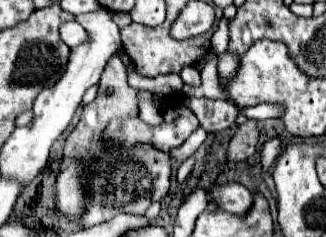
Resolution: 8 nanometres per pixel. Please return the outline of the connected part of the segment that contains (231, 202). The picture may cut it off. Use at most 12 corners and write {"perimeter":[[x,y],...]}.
{"perimeter":[[232,181],[214,185],[210,197],[218,209],[244,215],[252,193]]}

